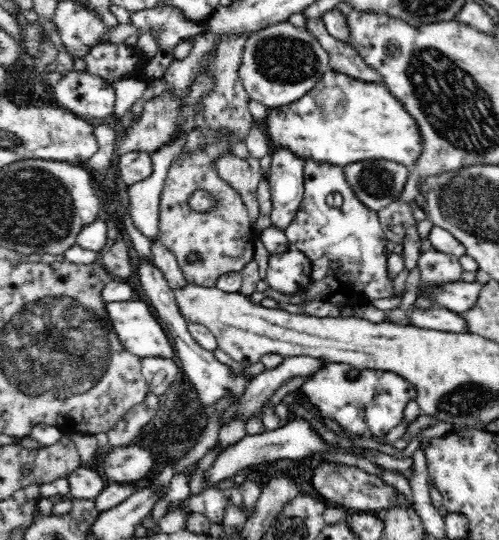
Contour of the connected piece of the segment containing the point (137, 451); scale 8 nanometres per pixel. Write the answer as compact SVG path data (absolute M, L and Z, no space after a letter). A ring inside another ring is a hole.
M140 445L121 446L108 453L100 472L107 483L130 484L145 478L153 471L155 464L148 448Z

